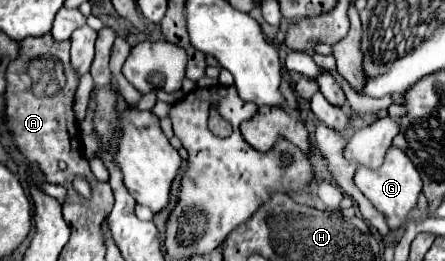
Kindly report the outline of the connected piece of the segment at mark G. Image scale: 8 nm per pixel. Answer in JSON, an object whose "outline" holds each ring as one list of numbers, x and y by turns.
{"outline":[[398,147,388,149,384,165,378,169,358,167,358,171,354,175,354,183,366,195,366,199,370,199,374,203,374,207,386,215,388,225,392,229,398,229,406,223,406,215,416,205,418,195,422,191,422,179,418,175,418,171,414,169,414,163]]}

